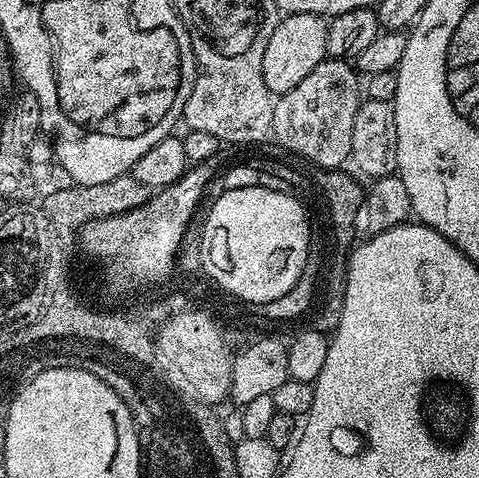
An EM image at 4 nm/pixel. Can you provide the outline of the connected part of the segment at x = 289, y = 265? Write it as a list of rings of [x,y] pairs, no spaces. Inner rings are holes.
[[[238,188],[224,192],[213,202],[204,226],[203,262],[205,272],[220,284],[218,287],[228,297],[247,304],[273,302],[289,294],[289,290],[293,290],[293,286],[302,278],[313,233],[302,202],[291,195],[290,191]]]

